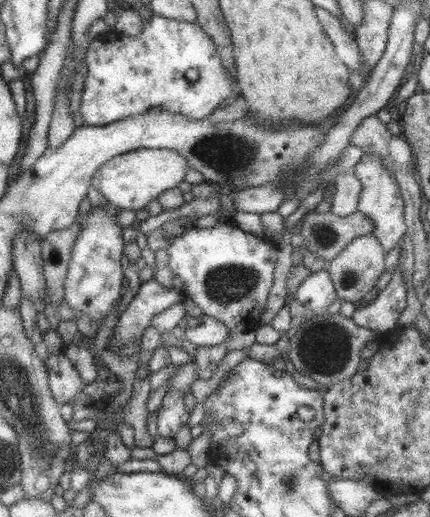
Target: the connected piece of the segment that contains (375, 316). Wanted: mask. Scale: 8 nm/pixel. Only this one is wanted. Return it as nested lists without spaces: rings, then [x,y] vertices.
[[[397,264],[391,280],[377,293],[376,299],[358,306],[351,320],[361,328],[381,335],[396,326],[397,317],[405,305],[406,288],[402,283],[400,264]]]

